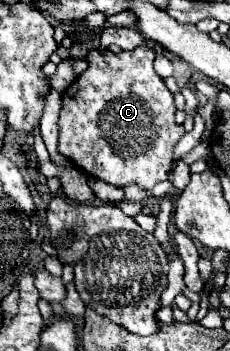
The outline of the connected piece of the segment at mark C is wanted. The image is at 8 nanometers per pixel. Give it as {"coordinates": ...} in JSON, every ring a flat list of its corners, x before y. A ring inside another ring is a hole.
{"coordinates":[[138,45,132,51,120,51,118,55,112,51,100,53,94,49,86,59,88,69,62,93,58,153,78,169,82,167,90,177,102,179,114,187,138,185,142,189,152,189,156,183,168,179,168,173,174,167,174,145,184,135,184,127,174,123,174,95,152,67,154,51,146,45]]}

